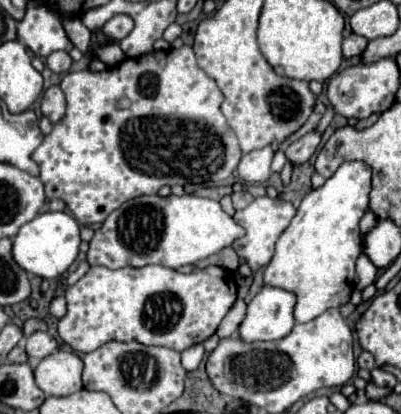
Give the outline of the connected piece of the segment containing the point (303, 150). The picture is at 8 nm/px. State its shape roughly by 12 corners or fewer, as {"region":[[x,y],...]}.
{"region":[[307,132],[289,144],[285,156],[293,164],[303,164],[317,150],[321,136]]}

